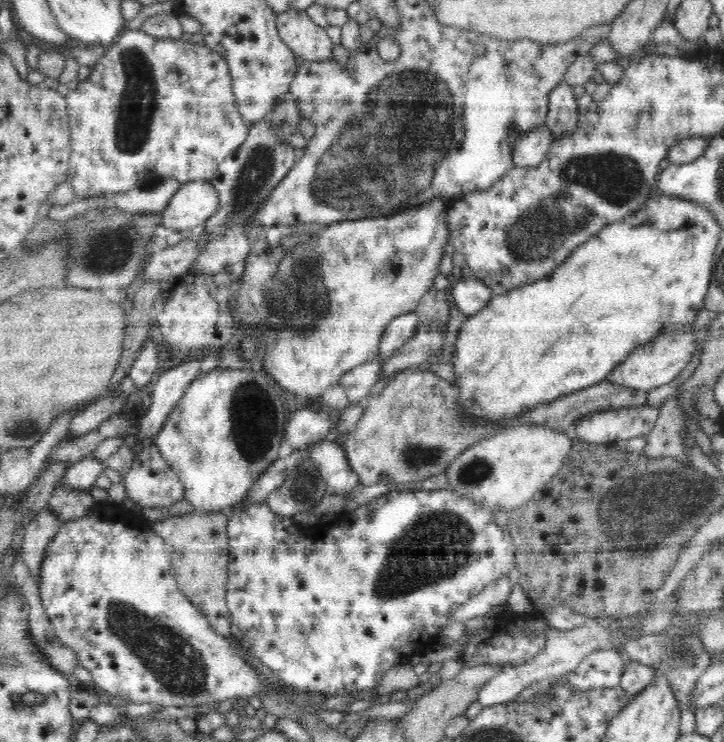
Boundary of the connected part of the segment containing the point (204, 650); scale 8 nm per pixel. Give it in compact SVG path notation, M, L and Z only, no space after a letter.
M108 503L94 504L94 518L84 516L78 520L68 521L58 529L58 532L47 543L40 575L38 575L39 595L41 604L47 614L54 637L64 646L71 648L78 660L92 675L94 690L108 695L118 696L127 703L154 703L160 706L198 706L210 702L223 700L237 700L260 694L267 678L262 677L252 665L248 665L242 655L232 647L228 637L220 635L208 624L206 617L181 593L177 586L176 574L171 570L171 560L167 551L166 542L160 535L148 528L132 528L124 514L110 514L106 512Z

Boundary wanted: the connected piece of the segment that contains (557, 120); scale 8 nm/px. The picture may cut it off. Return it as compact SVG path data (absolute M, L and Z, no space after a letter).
M560 81L551 91L545 124L557 139L571 133L582 117L578 114L573 88L566 81Z

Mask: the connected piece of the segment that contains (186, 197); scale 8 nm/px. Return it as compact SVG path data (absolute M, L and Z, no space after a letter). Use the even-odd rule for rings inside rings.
M193 180L181 185L162 211L162 226L172 231L197 230L220 206L211 181Z

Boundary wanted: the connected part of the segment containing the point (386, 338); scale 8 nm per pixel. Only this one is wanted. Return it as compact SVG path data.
M415 310L393 318L385 328L375 356L388 360L396 350L402 348L403 344L413 337L420 323L420 317L416 315Z

